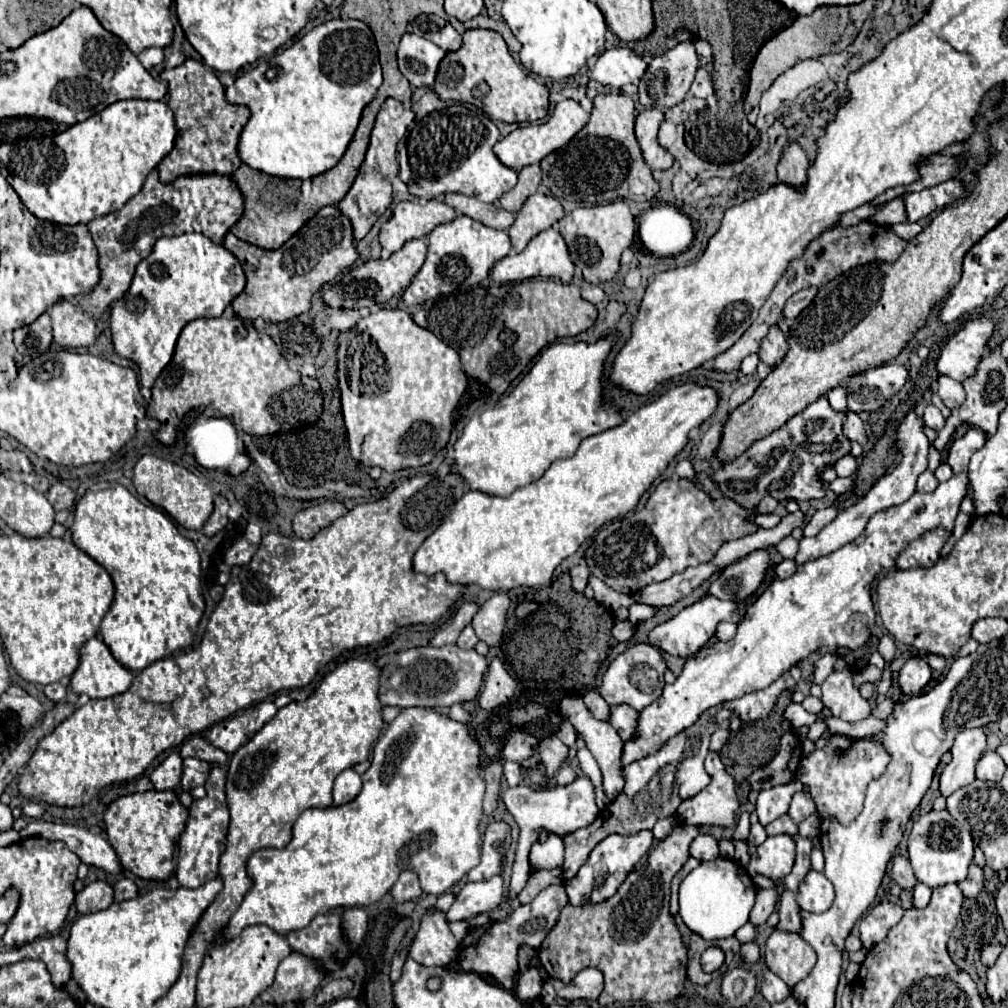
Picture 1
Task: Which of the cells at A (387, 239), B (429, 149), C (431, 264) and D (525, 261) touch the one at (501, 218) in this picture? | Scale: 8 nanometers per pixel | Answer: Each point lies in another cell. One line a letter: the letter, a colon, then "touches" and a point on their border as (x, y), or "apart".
A: touches (450, 205)
B: touches (470, 195)
C: touches (482, 222)
D: apart

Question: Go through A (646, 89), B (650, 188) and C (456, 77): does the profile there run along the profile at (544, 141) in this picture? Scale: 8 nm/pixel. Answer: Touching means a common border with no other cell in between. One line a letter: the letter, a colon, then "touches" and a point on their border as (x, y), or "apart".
A: apart
B: touches (569, 140)
C: touches (528, 123)

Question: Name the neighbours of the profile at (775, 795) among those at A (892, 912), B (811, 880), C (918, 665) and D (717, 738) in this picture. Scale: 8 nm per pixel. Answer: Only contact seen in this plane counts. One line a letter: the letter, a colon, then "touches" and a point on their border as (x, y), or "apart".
A: apart
B: apart
C: apart
D: apart

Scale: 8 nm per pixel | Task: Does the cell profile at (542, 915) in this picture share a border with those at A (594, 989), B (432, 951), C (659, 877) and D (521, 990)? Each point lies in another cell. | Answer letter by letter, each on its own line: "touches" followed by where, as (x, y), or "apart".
A: apart
B: touches (460, 952)
C: touches (554, 925)
D: touches (515, 980)

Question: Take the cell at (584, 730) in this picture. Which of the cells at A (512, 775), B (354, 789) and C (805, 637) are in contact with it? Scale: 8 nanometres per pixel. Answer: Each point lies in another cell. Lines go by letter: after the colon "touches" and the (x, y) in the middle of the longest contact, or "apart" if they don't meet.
A: apart
B: apart
C: touches (620, 755)

